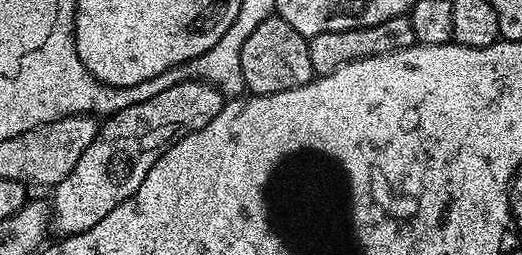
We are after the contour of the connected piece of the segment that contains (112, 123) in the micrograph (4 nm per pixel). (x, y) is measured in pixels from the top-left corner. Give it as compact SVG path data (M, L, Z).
M184 80L182 84L155 94L155 98L147 98L147 102L135 102L135 106L127 106L127 110L114 112L98 127L97 137L91 142L91 146L87 146L87 150L83 150L79 162L75 162L75 170L71 170L71 174L67 174L67 178L63 178L63 182L59 182L52 189L52 231L58 232L58 237L61 238L74 236L91 230L95 222L107 218L107 214L111 214L111 210L115 210L119 202L127 202L127 198L131 198L131 194L135 194L135 190L143 186L147 170L151 170L151 166L159 162L165 151L175 142L187 138L187 134L203 130L203 126L207 126L207 122L211 122L211 118L219 114L222 103L223 93L220 88L203 80Z

